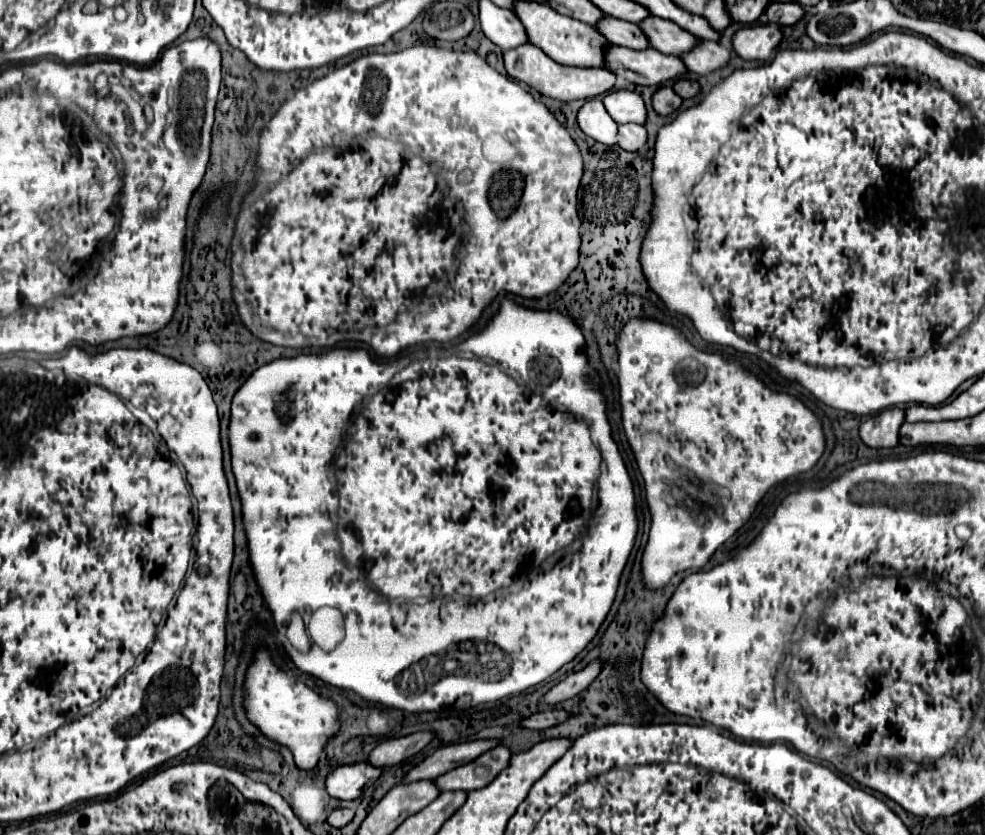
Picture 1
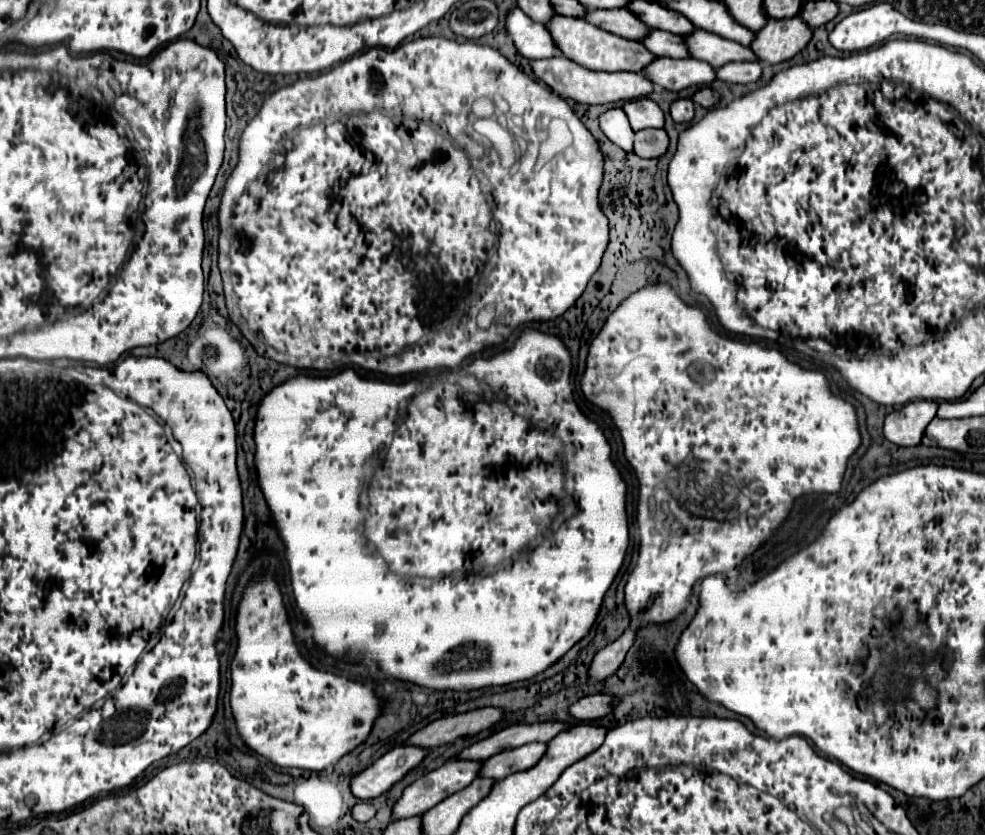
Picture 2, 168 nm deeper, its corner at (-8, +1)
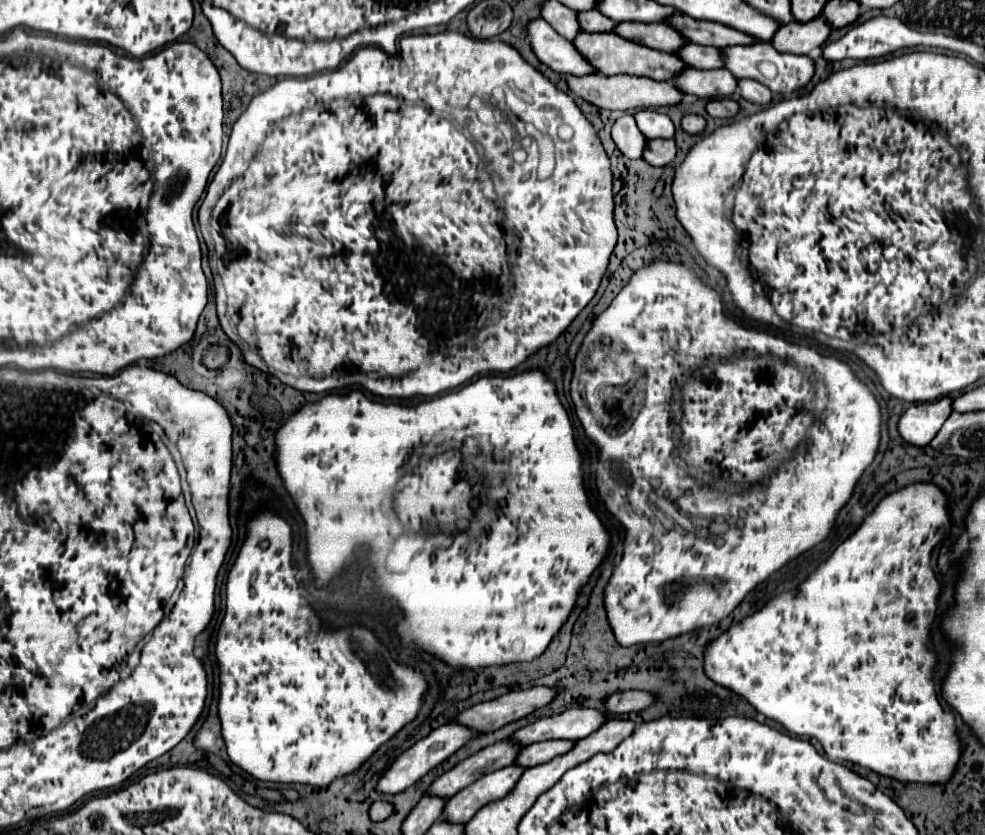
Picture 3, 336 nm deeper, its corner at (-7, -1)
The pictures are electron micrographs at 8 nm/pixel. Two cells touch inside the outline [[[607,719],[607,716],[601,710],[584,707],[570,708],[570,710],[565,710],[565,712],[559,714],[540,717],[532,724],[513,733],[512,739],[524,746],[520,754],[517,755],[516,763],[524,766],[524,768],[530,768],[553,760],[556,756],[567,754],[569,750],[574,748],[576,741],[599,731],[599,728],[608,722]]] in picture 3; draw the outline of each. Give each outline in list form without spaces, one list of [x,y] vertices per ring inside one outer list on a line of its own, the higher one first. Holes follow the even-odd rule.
[[[570,708],[565,712],[540,717],[513,733],[512,739],[522,746],[552,739],[581,740],[604,726],[607,716],[595,708]]]
[[[552,739],[543,742],[534,742],[523,747],[520,754],[517,755],[516,763],[530,768],[538,766],[547,761],[553,760],[556,756],[567,754],[576,744],[575,740]]]

